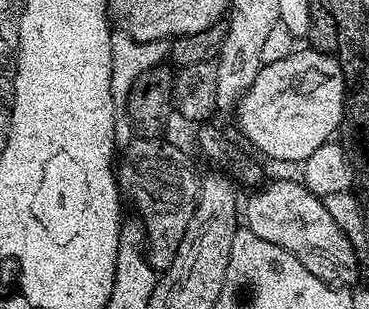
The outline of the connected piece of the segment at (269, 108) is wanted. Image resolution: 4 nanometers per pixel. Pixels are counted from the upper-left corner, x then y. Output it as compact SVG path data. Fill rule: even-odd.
M296 50L289 58L281 58L281 62L264 64L253 86L249 86L249 90L239 99L237 117L239 116L239 128L243 131L244 138L257 151L264 152L275 160L306 162L313 150L328 143L338 133L343 117L345 82L338 59L329 52L306 51Z

